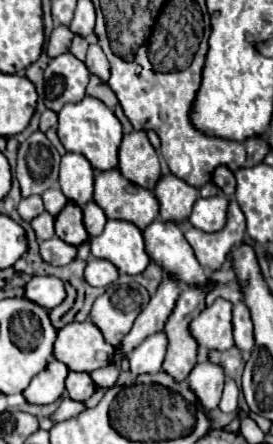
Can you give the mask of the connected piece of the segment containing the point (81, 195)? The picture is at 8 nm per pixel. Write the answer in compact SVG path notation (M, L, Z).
M65 154L61 158L59 184L71 202L85 206L93 198L93 178L95 170L83 154Z

